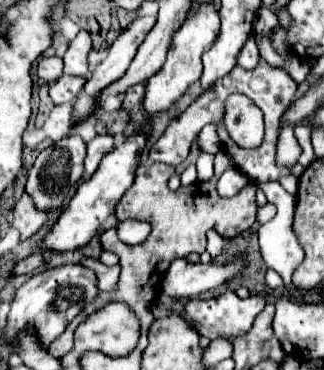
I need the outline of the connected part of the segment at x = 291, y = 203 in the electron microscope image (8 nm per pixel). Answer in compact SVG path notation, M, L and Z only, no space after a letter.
M272 180L272 182L256 182L256 188L260 188L260 190L266 194L268 202L272 202L272 204L278 208L276 218L270 220L270 222L266 222L266 224L262 224L260 230L258 230L262 258L264 258L264 262L266 262L268 268L276 270L276 272L282 276L284 286L286 286L286 288L292 288L292 280L290 280L290 278L292 278L292 272L294 272L294 270L300 266L300 262L304 260L304 250L302 250L302 246L298 244L298 238L296 238L294 228L292 228L294 212L296 212L296 198L290 196L280 184L276 186L276 180Z

